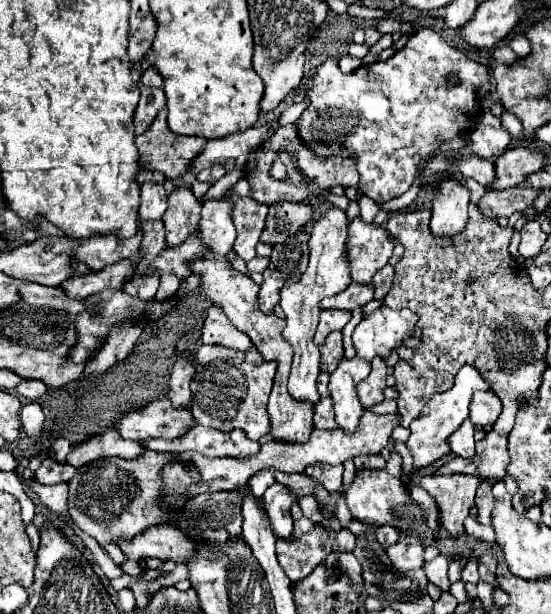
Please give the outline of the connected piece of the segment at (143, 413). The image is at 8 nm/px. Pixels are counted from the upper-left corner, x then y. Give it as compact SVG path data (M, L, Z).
M167 398L149 402L147 406L129 412L113 428L127 440L145 438L179 438L193 424L189 410L175 410Z

